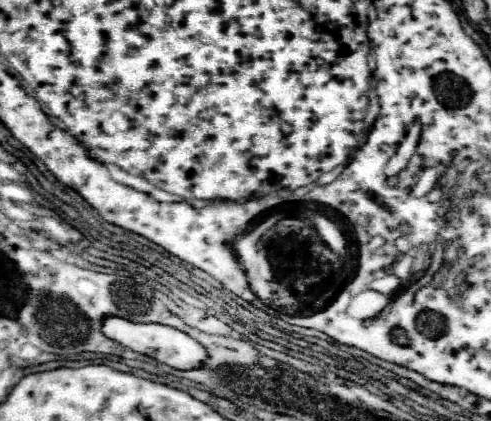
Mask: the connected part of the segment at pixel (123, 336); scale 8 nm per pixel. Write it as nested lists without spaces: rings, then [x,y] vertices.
[[[109,316],[103,322],[103,334],[133,352],[151,356],[157,362],[167,364],[177,370],[195,370],[195,368],[201,368],[207,360],[207,350],[197,340],[193,340],[189,334],[185,334],[181,330],[175,330],[175,328],[163,326],[163,324],[135,324],[135,322],[123,320],[123,318]]]

